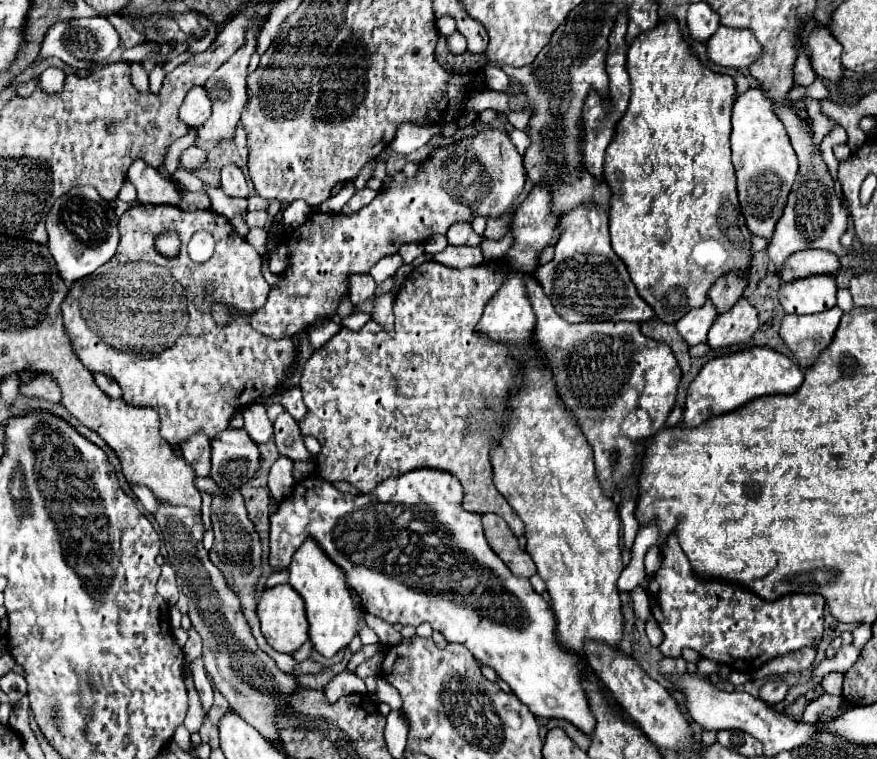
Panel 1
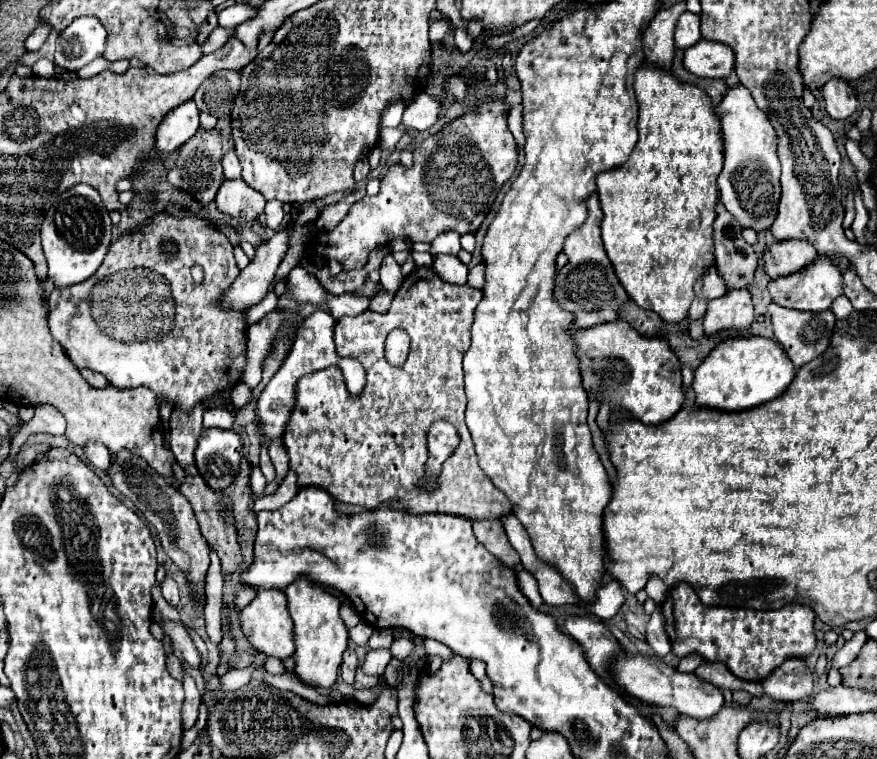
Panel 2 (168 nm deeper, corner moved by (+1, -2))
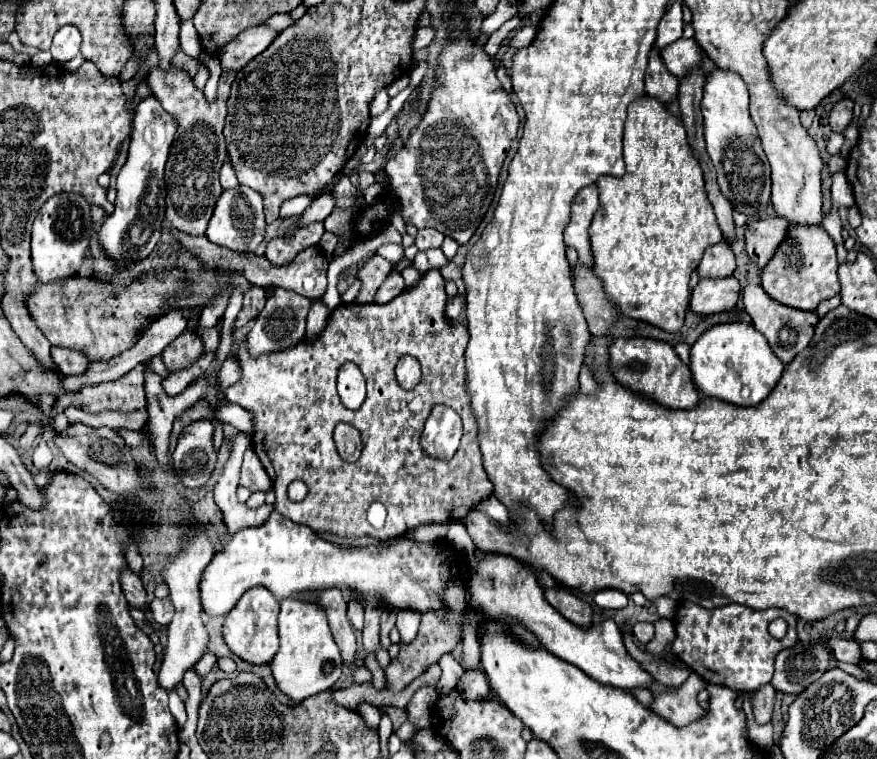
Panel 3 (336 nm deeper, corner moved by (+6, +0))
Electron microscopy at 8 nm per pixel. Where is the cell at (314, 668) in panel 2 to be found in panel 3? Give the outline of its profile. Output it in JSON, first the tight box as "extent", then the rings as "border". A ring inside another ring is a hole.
{"extent":[271,598,343,702],"border":[[[295,598],[283,600],[279,612],[279,640],[281,646],[271,660],[271,670],[277,688],[293,702],[303,702],[323,690],[329,690],[341,678],[343,660],[327,626],[327,618],[323,618],[323,610],[319,610],[319,606]],[[329,662],[333,664],[331,672],[325,668]]]}

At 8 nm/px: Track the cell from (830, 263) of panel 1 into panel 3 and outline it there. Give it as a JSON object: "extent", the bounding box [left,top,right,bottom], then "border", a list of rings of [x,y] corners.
{"extent":[745,216,787,268],"border":[[[773,216],[765,220],[753,220],[745,226],[745,246],[749,258],[763,268],[769,260],[771,254],[777,250],[779,242],[785,238],[787,232],[787,220]]]}

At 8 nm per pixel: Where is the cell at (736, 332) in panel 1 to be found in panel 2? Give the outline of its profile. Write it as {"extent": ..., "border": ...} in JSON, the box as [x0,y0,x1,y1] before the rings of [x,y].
{"extent":[704,290,754,336],"border":[[[730,290],[708,306],[704,316],[704,332],[712,336],[720,330],[746,330],[754,322],[754,310],[748,290]]]}

